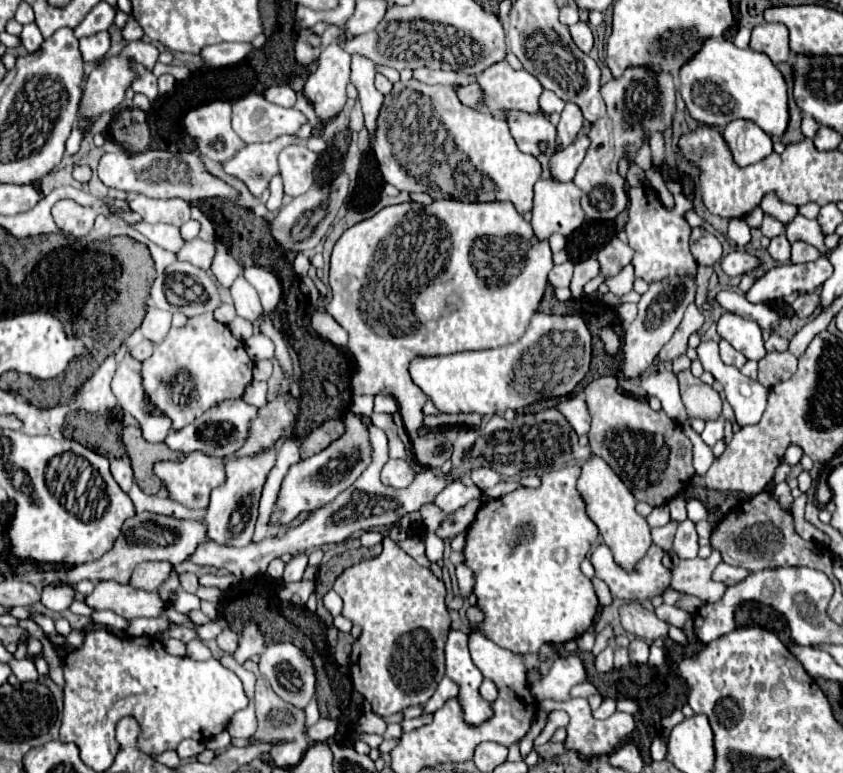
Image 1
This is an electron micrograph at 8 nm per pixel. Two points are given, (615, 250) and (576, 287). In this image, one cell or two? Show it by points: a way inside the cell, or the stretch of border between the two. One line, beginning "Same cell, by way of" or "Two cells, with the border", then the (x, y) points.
Two cells, with the border (585, 299), (583, 290), (585, 284), (587, 284), (589, 280), (596, 278), (600, 274), (599, 263), (595, 256)

